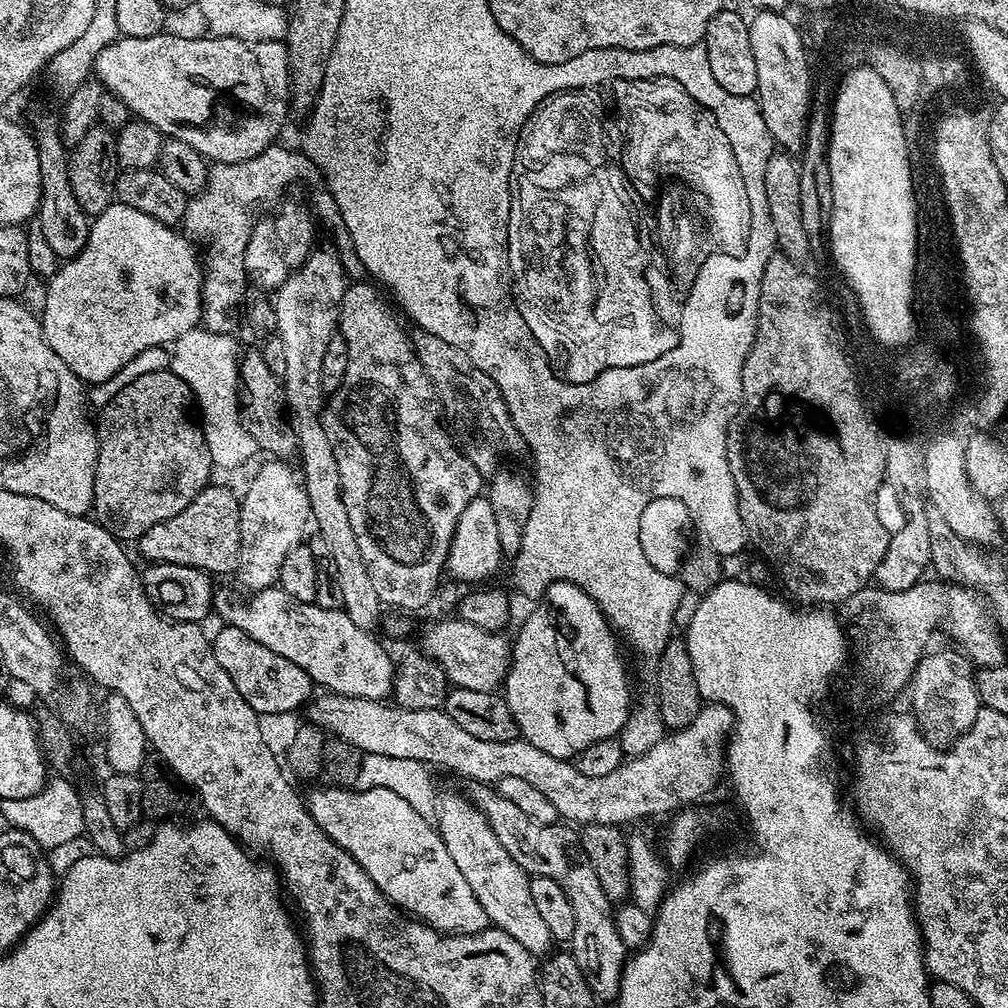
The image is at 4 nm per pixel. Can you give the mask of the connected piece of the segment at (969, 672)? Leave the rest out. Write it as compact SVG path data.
M959 647L956 648L940 648L937 652L932 650L925 654L918 663L915 676L910 683L910 693L912 692L910 711L916 718L916 726L920 733L933 746L948 746L959 740L970 730L970 726L974 726L974 718L978 718L982 707L974 679L974 665Z

